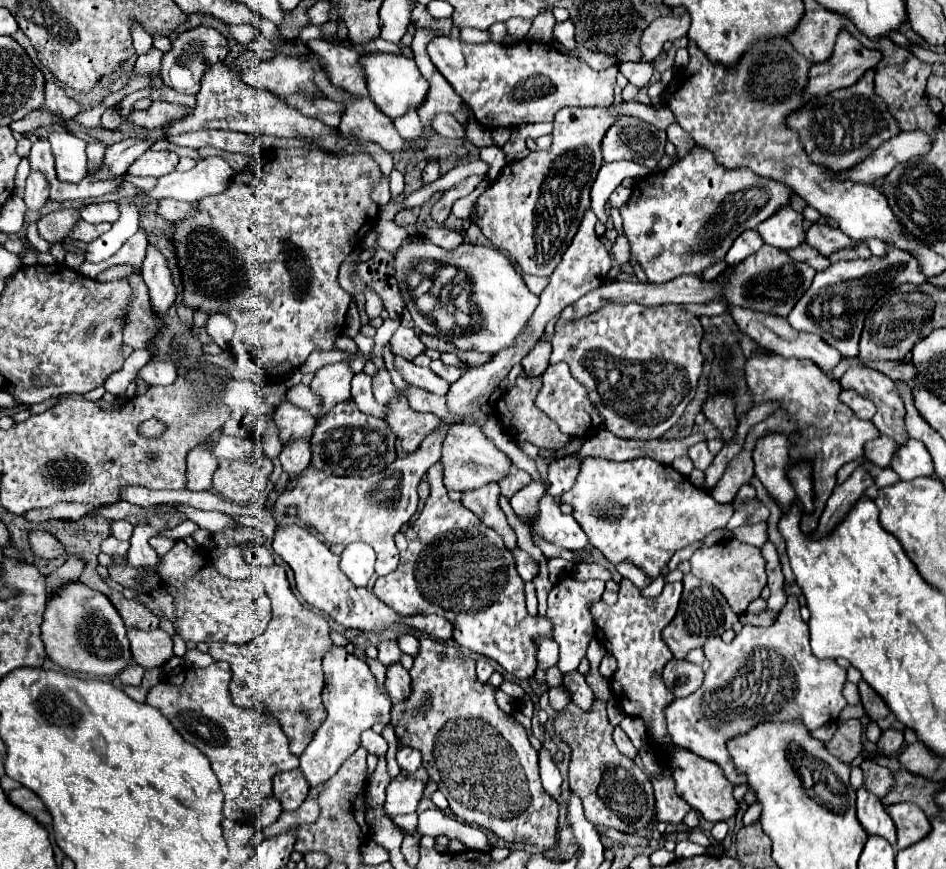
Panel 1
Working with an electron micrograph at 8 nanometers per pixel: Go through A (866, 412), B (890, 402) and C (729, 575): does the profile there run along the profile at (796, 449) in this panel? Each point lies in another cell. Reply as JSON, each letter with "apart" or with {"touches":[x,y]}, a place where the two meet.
{"A":{"touches":[851,409]},"B":{"touches":[875,426]},"C":"apart"}

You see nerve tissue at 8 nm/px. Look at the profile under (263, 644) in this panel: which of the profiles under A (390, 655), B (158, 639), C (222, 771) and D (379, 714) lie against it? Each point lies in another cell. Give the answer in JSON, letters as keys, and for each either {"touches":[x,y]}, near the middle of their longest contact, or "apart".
{"A":"apart","B":"apart","C":{"touches":[228,686]},"D":{"touches":[321,700]}}

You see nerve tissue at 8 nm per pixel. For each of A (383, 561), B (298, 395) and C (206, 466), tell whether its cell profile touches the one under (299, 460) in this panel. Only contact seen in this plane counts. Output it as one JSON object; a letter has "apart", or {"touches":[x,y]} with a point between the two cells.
{"A":{"touches":[302,472]},"B":"apart","C":"apart"}

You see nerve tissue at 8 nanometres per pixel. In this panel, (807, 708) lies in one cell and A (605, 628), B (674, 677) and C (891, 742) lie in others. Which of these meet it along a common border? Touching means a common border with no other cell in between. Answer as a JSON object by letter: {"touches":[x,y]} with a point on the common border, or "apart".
{"A":{"touches":[665,723]},"B":{"touches":[693,691]},"C":"apart"}

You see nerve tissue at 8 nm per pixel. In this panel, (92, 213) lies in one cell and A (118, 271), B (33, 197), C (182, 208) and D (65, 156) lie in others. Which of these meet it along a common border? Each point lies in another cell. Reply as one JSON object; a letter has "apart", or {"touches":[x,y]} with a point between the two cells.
{"A":"apart","B":"apart","C":"apart","D":"apart"}

